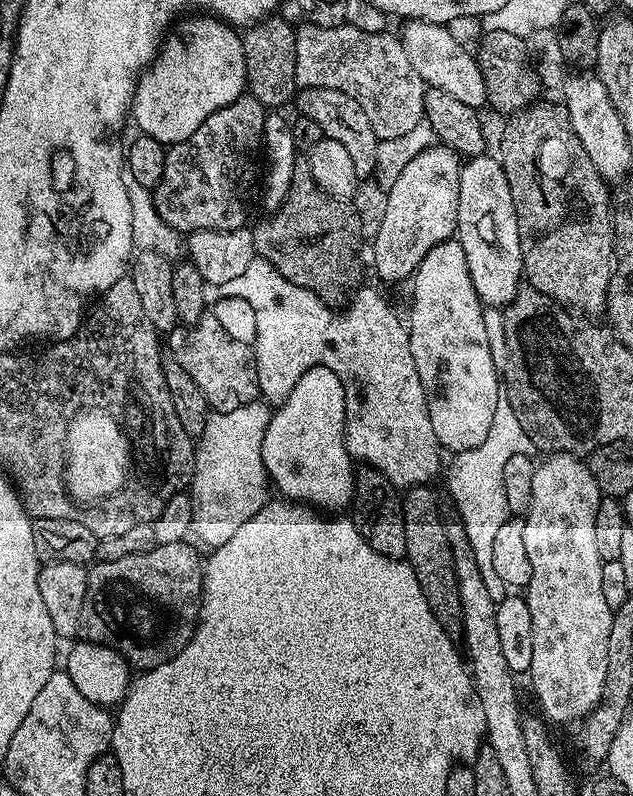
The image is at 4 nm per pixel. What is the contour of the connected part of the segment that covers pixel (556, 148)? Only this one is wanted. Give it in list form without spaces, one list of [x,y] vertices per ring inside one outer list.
[[[537,102],[529,104],[521,112],[509,115],[507,120],[508,125],[504,128],[504,137],[500,140],[498,159],[504,168],[506,182],[510,186],[510,198],[514,202],[514,210],[518,218],[518,238],[522,246],[522,262],[524,263],[523,279],[526,281],[527,287],[546,294],[557,304],[569,310],[575,310],[580,314],[588,314],[584,312],[603,313],[608,303],[610,278],[616,267],[616,237],[612,234],[614,204],[611,199],[608,201],[609,185],[598,174],[598,170],[594,170],[594,162],[590,162],[590,154],[586,154],[586,150],[582,150],[582,142],[578,142],[578,134],[574,134],[574,126],[570,126],[570,114],[563,103],[543,104],[543,102]]]

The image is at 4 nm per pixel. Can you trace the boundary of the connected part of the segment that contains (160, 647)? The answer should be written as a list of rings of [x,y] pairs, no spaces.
[[[179,540],[157,544],[154,550],[146,554],[130,554],[130,558],[93,563],[88,568],[88,585],[80,611],[79,635],[90,643],[112,648],[136,670],[157,668],[177,656],[190,642],[196,623],[200,621],[205,561],[202,556],[200,560],[199,551],[201,549],[195,543]]]

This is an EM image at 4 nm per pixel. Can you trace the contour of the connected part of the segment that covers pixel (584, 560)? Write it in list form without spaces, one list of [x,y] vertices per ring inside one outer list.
[[[558,452],[545,455],[543,459],[535,465],[532,501],[523,517],[526,554],[532,571],[526,589],[530,618],[534,618],[534,658],[530,662],[530,679],[544,720],[553,725],[575,725],[593,712],[602,698],[608,669],[610,622],[614,609],[606,606],[606,598],[602,595],[604,561],[598,554],[594,535],[594,514],[598,514],[602,493],[598,482],[594,482],[594,474],[590,474],[581,457]]]

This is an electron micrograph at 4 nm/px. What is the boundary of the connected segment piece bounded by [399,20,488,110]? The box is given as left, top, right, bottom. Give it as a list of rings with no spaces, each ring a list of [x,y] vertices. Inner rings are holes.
[[[408,20],[405,25],[404,32],[399,33],[400,41],[406,50],[406,58],[410,58],[410,66],[418,70],[425,85],[446,91],[458,98],[458,101],[466,102],[467,106],[477,110],[483,109],[488,95],[486,82],[482,82],[479,59],[473,53],[471,56],[468,53],[469,49],[459,44],[445,25],[435,24],[429,20]]]

